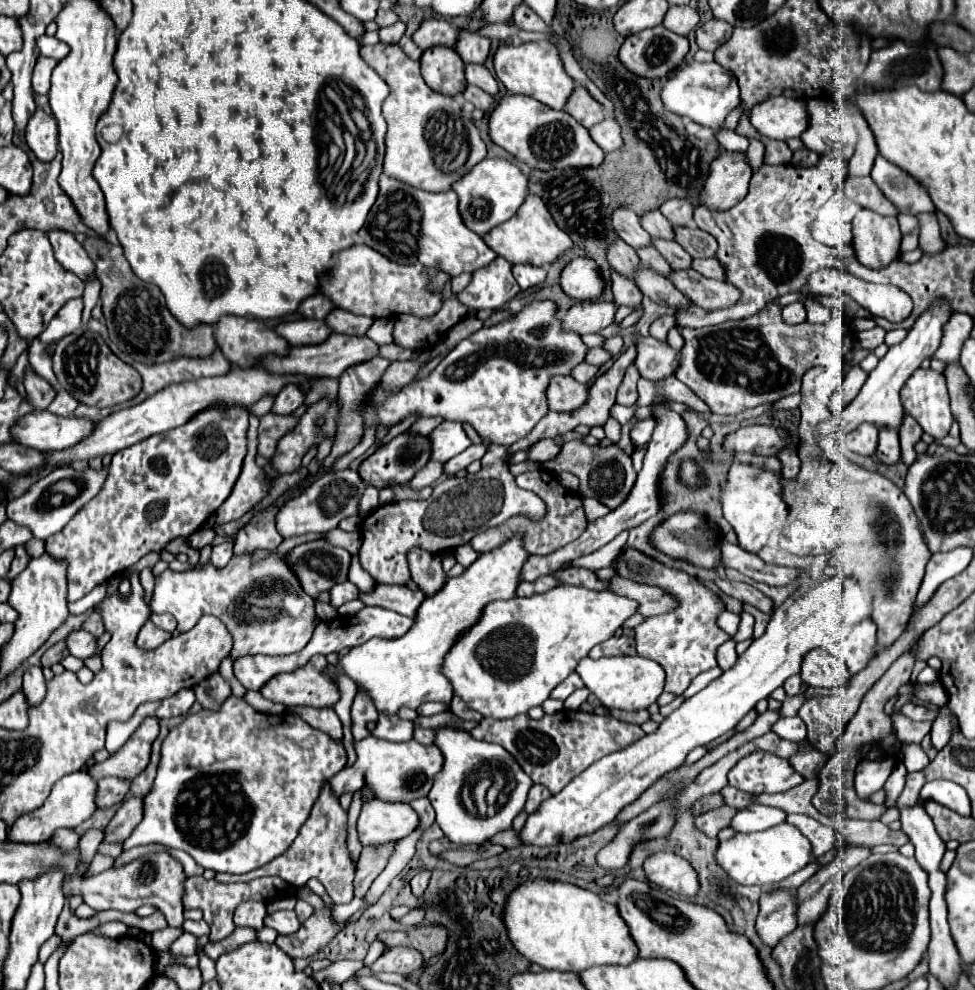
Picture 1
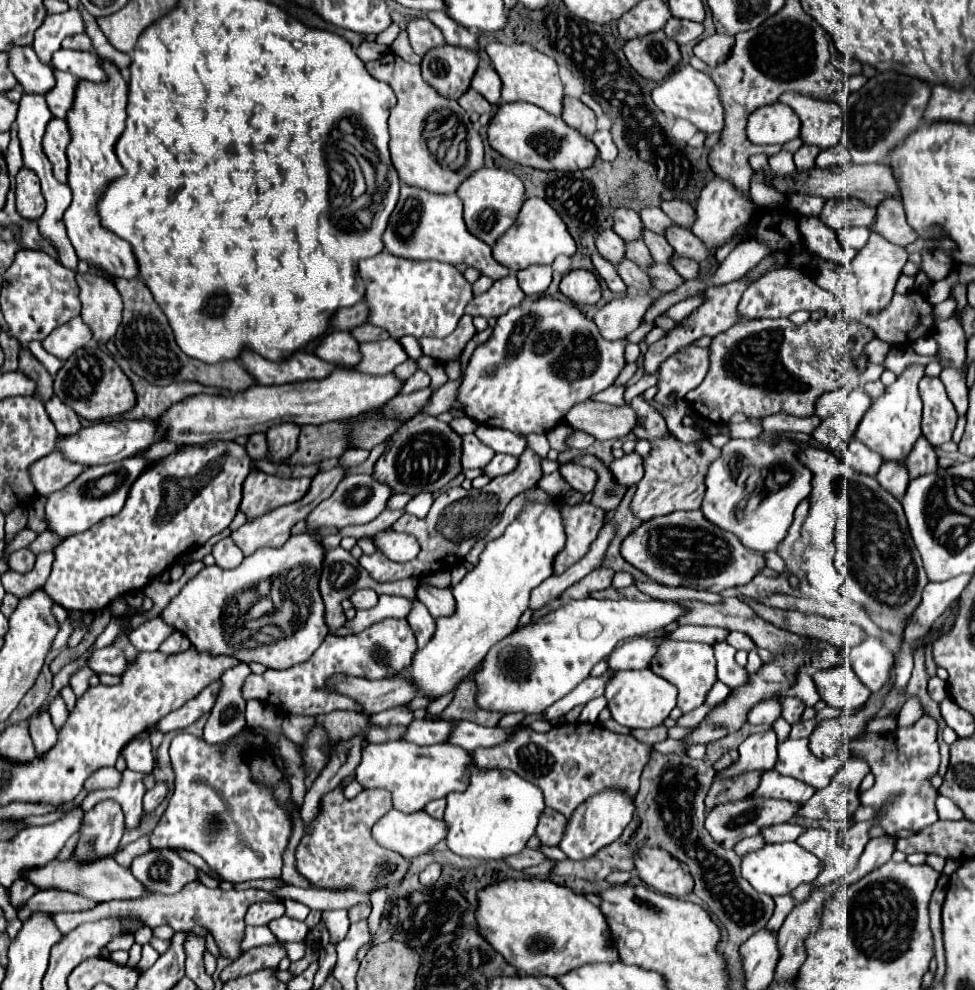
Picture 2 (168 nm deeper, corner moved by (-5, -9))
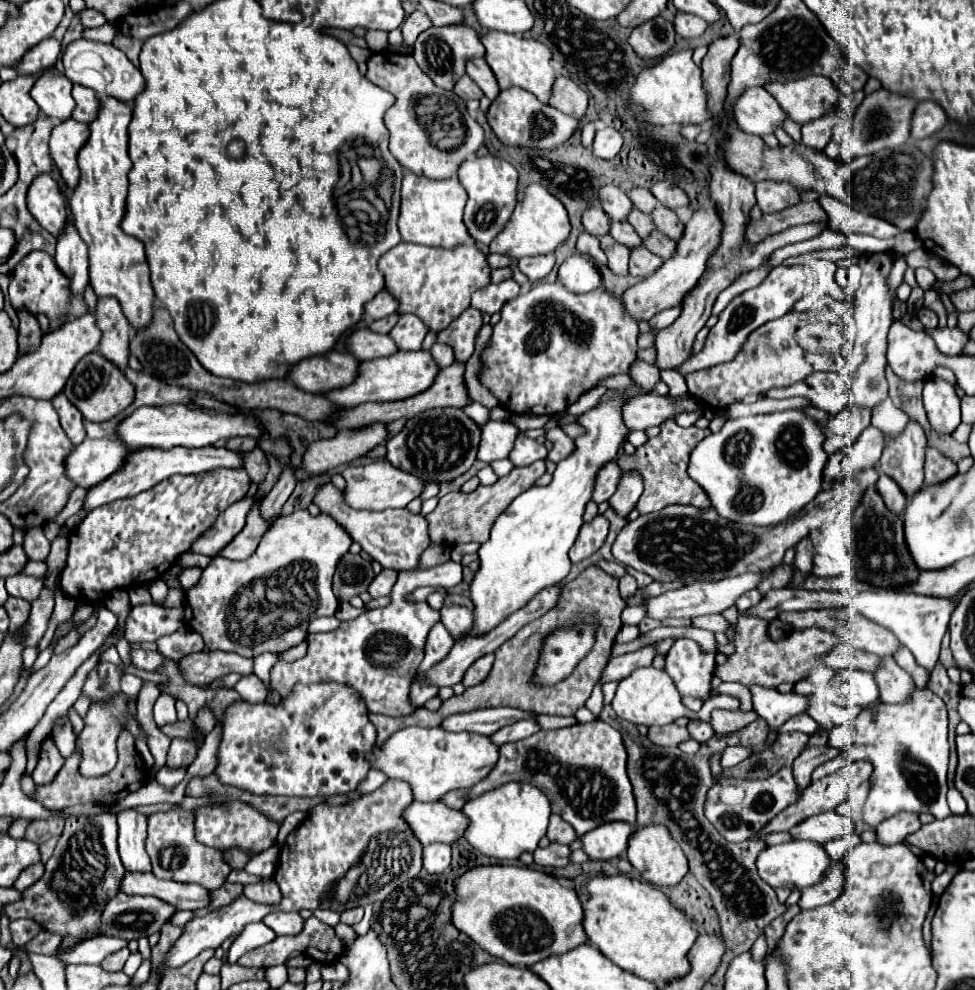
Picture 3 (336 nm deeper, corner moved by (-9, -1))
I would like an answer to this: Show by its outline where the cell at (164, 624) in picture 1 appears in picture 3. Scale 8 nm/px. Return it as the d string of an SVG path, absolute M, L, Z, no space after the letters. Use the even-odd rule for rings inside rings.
M183 627L183 629L177 629L171 635L157 639L157 647L165 657L177 661L177 659L181 659L181 657L185 657L193 651L201 651L205 645L203 645L203 639L197 631Z

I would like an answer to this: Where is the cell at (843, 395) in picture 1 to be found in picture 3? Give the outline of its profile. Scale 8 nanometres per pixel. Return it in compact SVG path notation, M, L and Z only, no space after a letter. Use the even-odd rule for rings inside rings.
M849 405L837 415L831 415L827 421L821 423L825 431L825 443L823 443L825 451L835 453L841 451L843 447L849 447L869 425L871 425L871 411L857 405Z

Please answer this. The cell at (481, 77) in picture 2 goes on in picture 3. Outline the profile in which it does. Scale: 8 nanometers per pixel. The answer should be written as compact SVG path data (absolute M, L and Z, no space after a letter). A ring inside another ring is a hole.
M481 57L481 59L473 59L467 63L467 75L481 87L481 91L493 101L495 95L499 93L499 85L497 85L497 79L491 71L491 67L487 65L487 61Z

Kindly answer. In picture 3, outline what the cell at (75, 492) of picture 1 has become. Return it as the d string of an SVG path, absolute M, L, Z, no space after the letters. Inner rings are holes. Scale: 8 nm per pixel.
M147 447L147 449L139 449L133 455L129 455L129 463L125 463L125 467L121 467L121 471L117 471L117 475L109 475L109 479L103 479L101 483L97 483L97 487L89 487L85 493L85 501L83 501L83 511L93 511L95 507L113 503L117 499L125 499L125 497L133 497L141 491L151 489L155 483L171 477L171 475L195 475L201 471L211 471L215 467L243 467L243 461L239 457L239 453L233 453L229 449L221 447L171 447L171 449L155 449L155 447Z

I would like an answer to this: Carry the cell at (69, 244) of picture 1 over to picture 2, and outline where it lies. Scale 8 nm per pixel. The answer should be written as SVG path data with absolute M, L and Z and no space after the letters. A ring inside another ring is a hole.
M91 271L85 275L77 275L77 283L81 289L81 319L89 325L93 339L99 345L111 341L121 325L121 295L115 285L107 279L97 279Z

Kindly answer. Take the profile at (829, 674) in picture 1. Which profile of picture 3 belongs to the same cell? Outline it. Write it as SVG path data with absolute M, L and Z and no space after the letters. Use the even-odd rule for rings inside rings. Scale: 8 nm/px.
M841 669L835 673L835 683L843 687L847 695L853 697L853 703L863 707L871 705L879 699L879 689L871 673L867 671L853 671L853 669Z

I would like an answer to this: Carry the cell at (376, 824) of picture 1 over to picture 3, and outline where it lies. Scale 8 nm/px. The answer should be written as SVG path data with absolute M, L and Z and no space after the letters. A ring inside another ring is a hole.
M441 801L409 803L401 817L409 823L413 835L417 835L423 847L431 843L453 843L467 827L465 815L445 807Z

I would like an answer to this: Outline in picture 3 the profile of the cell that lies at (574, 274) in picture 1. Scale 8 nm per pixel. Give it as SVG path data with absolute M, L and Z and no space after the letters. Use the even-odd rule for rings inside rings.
M569 257L559 267L559 281L573 293L589 293L601 287L601 273L591 259Z

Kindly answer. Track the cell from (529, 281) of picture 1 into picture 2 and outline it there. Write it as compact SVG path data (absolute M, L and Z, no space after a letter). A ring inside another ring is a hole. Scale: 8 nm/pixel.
M529 265L517 271L515 277L525 295L541 295L551 283L551 265Z

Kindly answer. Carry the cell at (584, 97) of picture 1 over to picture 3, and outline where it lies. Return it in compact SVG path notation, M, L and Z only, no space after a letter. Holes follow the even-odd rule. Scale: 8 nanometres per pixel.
M557 77L553 85L553 97L549 101L551 107L581 121L585 117L587 103L589 103L587 93L575 81L571 81L569 77Z

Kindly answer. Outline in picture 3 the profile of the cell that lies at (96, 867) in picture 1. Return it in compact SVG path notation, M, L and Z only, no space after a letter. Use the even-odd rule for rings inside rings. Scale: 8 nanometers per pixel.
M161 767L157 773L155 773L155 779L159 785L167 787L167 789L173 789L177 787L177 783L181 783L185 779L185 773L187 769L167 769L167 767Z

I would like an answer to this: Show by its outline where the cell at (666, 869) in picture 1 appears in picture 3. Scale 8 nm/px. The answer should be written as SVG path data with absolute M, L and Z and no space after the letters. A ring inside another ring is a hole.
M649 825L649 827L643 827L643 829L635 831L629 839L627 859L641 873L641 877L645 881L649 881L651 885L657 885L657 887L677 885L689 871L689 863L687 863L685 853L681 851L679 843L673 841L671 833L665 831L663 825Z

